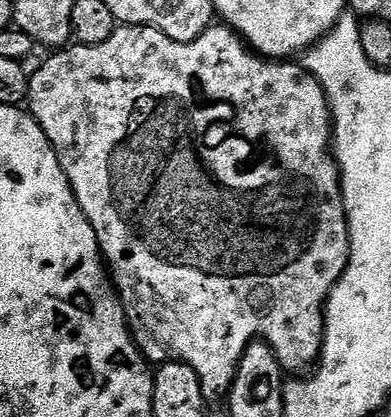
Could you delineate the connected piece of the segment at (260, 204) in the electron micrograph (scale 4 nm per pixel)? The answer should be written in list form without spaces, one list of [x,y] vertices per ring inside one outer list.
[[[128,25],[118,26],[117,32],[103,45],[69,45],[58,50],[41,68],[35,70],[29,77],[29,97],[27,110],[33,116],[34,121],[43,129],[47,141],[55,149],[55,157],[59,157],[59,165],[63,165],[63,173],[67,173],[67,181],[91,225],[95,229],[95,237],[101,246],[102,256],[111,272],[113,286],[121,297],[121,304],[125,306],[125,318],[129,321],[129,330],[137,348],[145,356],[150,364],[160,365],[163,363],[186,363],[201,382],[201,388],[206,400],[213,401],[226,394],[233,386],[233,378],[237,375],[237,366],[245,356],[245,351],[250,343],[264,341],[272,347],[277,360],[281,362],[282,372],[301,371],[304,367],[312,368],[320,360],[321,349],[325,346],[325,309],[329,301],[329,295],[333,286],[341,280],[341,275],[349,267],[349,217],[345,214],[345,196],[341,189],[341,173],[337,165],[334,152],[331,150],[331,140],[334,138],[333,121],[329,110],[329,99],[325,96],[325,90],[319,85],[317,78],[311,72],[306,71],[304,66],[293,64],[293,61],[270,61],[254,53],[247,46],[244,39],[235,30],[225,25],[214,25],[205,31],[195,42],[180,43],[171,37],[167,37],[159,29],[154,27],[130,27]]]

